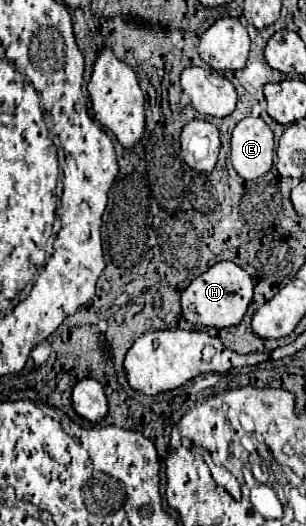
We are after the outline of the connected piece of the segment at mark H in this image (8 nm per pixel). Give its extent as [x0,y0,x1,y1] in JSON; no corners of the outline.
[181,262,253,328]

